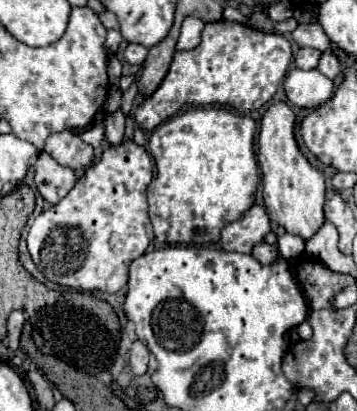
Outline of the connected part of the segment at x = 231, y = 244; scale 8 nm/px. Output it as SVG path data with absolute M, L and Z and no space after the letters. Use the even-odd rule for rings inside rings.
M253 205L241 219L229 223L221 231L221 247L225 251L249 253L269 233L269 217L261 205Z

